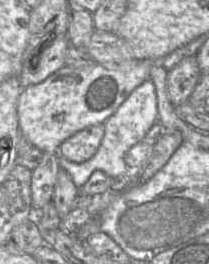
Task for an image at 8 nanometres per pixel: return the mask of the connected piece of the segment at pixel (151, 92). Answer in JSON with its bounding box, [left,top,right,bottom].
[58,80,158,189]

